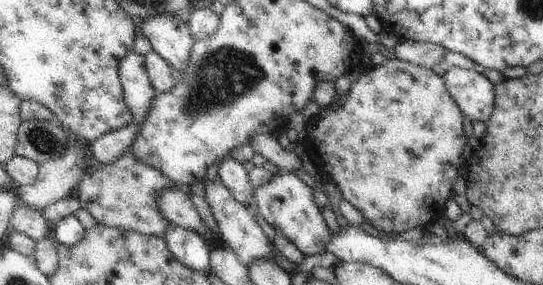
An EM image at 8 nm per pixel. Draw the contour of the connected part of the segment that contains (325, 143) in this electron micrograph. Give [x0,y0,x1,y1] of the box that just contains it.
[303,57,468,235]

